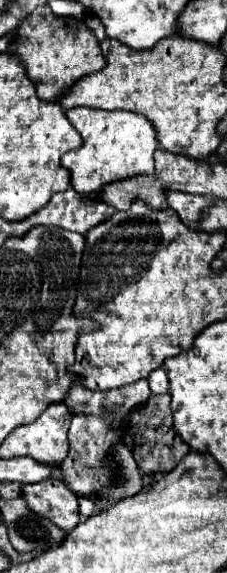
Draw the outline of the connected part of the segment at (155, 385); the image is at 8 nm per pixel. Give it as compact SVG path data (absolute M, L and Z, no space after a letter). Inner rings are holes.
M157 368L155 372L149 374L149 388L153 394L165 394L169 392L169 378L163 368Z

